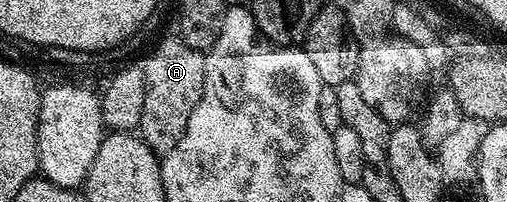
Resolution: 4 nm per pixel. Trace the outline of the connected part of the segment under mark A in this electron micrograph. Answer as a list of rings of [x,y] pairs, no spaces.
[[[181,37],[166,38],[154,50],[154,55],[147,62],[144,62],[146,71],[146,91],[144,92],[144,116],[140,116],[138,130],[140,136],[147,144],[154,149],[154,153],[159,156],[165,154],[184,136],[188,128],[188,120],[192,112],[200,104],[200,96],[204,92],[204,64],[206,59],[203,51],[193,50],[188,44],[184,44]]]

